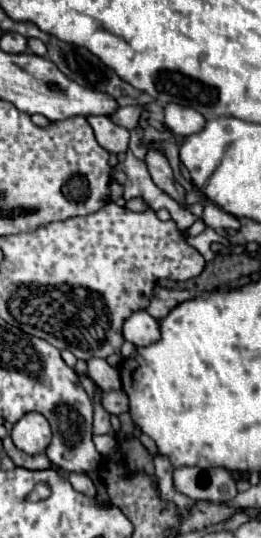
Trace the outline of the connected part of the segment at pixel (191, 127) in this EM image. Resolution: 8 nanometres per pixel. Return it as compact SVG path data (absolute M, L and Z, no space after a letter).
M167 103L165 105L165 125L173 133L177 133L181 137L187 137L187 135L199 133L205 125L205 119L203 119L201 113L197 113L191 107L183 107L183 105L177 105L177 103Z

